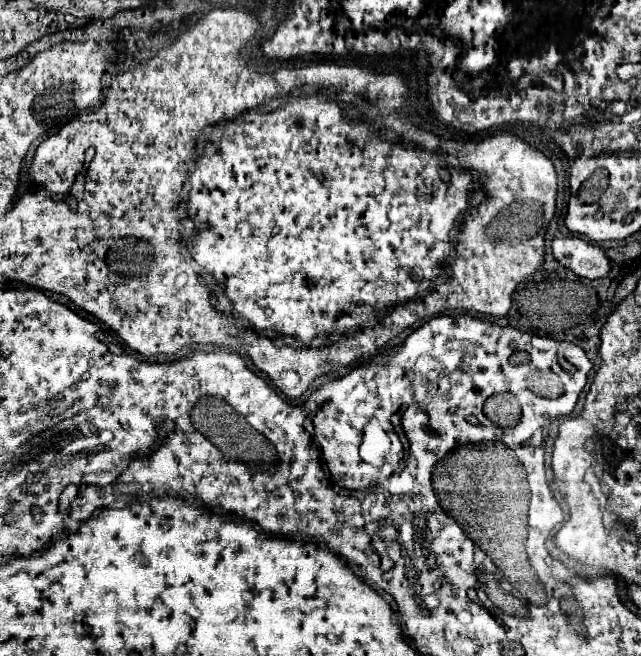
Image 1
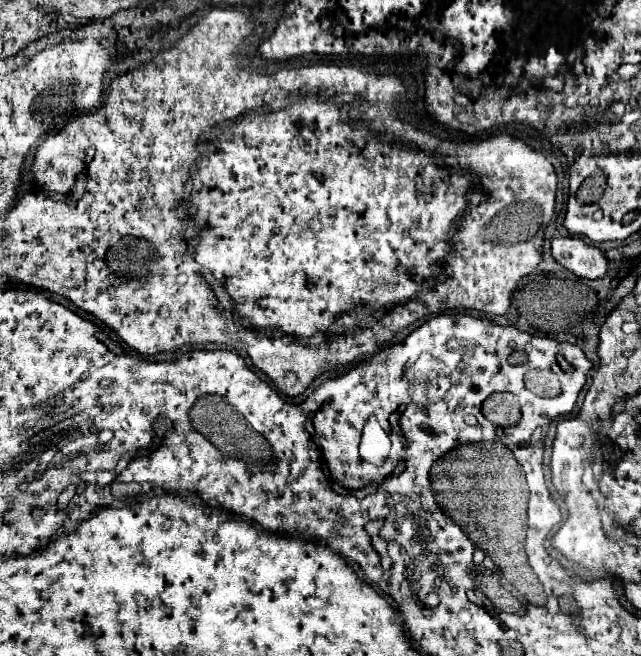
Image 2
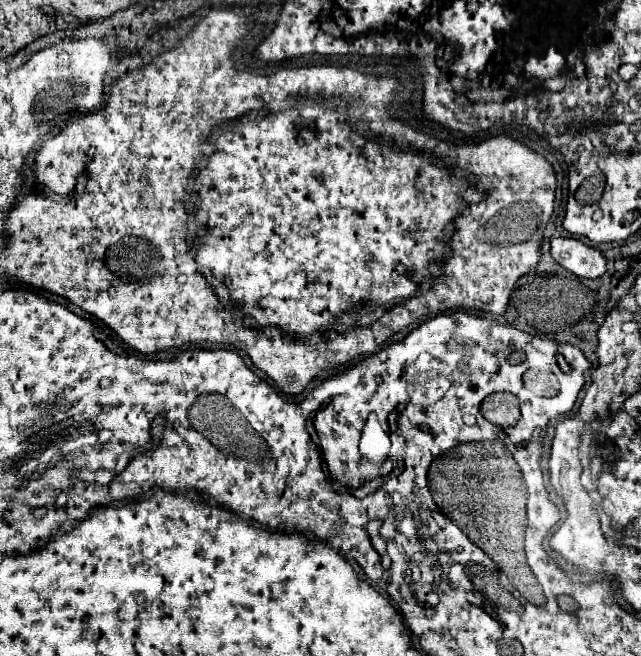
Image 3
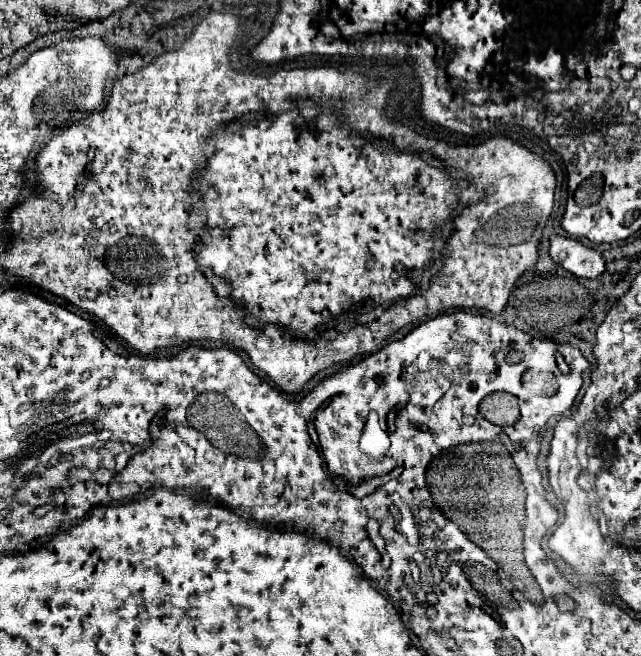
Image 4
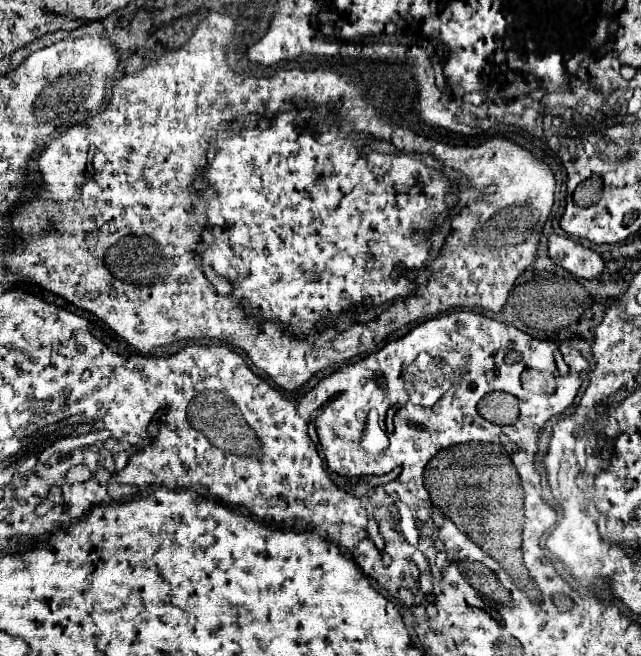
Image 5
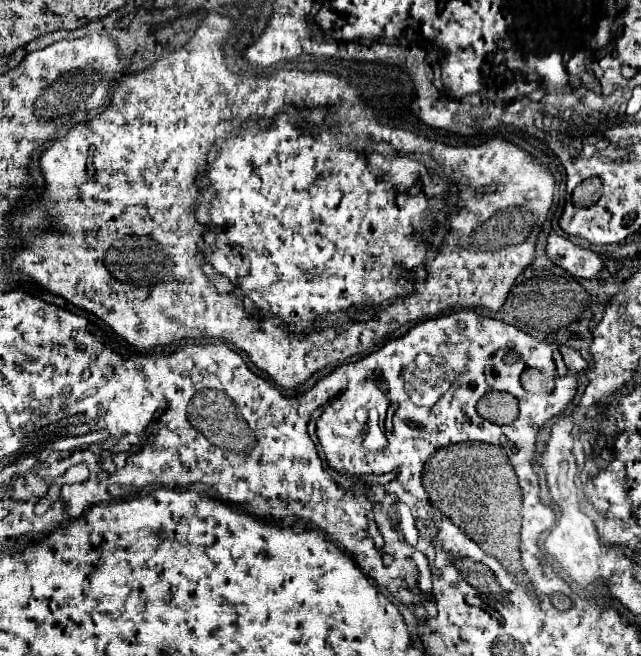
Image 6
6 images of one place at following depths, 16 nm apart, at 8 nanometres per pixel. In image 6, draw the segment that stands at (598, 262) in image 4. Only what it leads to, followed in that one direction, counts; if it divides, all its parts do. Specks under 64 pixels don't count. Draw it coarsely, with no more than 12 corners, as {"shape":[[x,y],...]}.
{"shape":[[558,234],[546,252],[576,278],[594,278],[604,268],[596,252]]}

